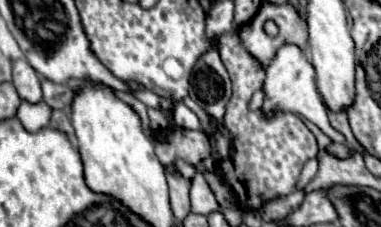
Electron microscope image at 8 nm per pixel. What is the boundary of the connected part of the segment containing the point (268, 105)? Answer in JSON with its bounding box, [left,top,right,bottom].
[262,45,345,143]

